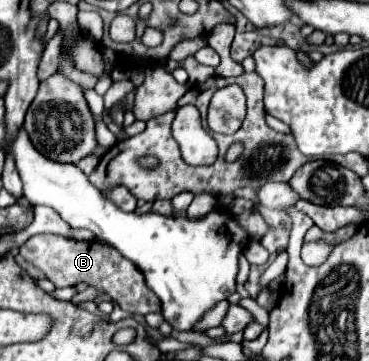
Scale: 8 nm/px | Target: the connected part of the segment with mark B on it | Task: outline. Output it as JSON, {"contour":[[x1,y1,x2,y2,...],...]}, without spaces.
{"contour":[[41,233,33,235,21,247,21,255,29,263,39,267,55,287,75,287,77,283,87,283,97,289,103,289,123,311,131,315,147,315,161,311,159,297,155,297,151,289,147,289,139,269,121,253,117,253,117,249,111,249,105,243,73,241,67,237,57,237,53,233]]}

